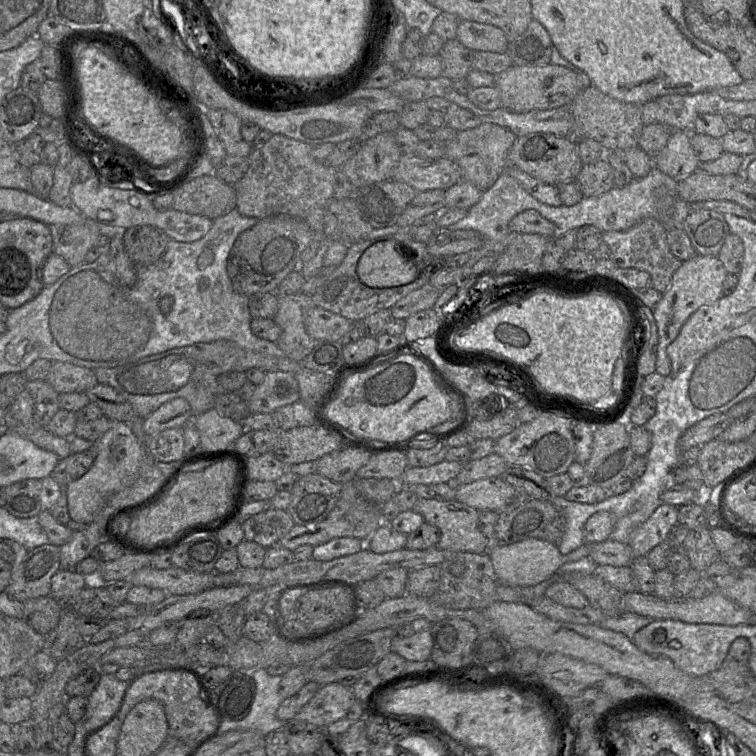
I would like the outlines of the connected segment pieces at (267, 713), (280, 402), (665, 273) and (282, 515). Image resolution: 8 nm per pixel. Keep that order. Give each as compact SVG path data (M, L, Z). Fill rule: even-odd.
M265 668L250 671L255 683L255 694L249 714L242 720L224 718L218 734L231 731L254 731L263 736L283 730L284 723L277 717L277 710L283 702L279 694L282 676L271 676Z
M273 371L266 372L247 406L250 413L273 413L297 401L300 401L300 391L295 373Z
M646 218L624 231L607 231L602 233L602 241L611 250L611 260L618 268L635 268L651 276L652 287L664 294L671 283L675 271L682 262L676 258L667 241L667 229L655 218Z
M274 507L250 516L241 523L244 539L266 549L278 545L295 525L287 510Z

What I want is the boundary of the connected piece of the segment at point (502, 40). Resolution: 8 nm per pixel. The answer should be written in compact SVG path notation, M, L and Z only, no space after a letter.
M460 21L456 39L470 51L505 53L508 41L498 27L472 21Z

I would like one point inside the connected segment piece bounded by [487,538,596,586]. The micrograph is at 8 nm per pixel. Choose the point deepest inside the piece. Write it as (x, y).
(529, 562)

